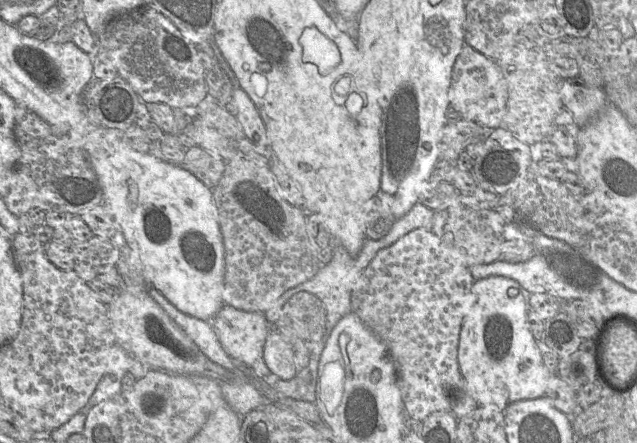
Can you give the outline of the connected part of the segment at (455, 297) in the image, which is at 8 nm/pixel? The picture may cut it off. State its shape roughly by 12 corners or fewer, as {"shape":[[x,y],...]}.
{"shape":[[459,193],[381,249],[352,312],[411,419],[479,406],[457,355],[505,224]]}

